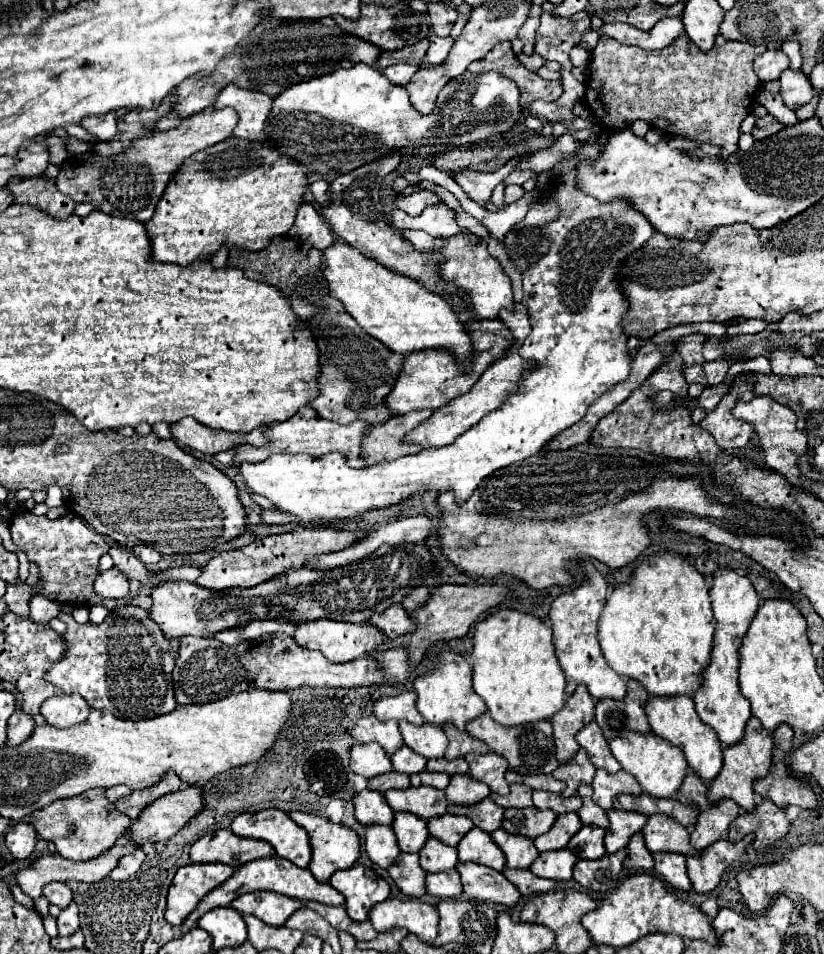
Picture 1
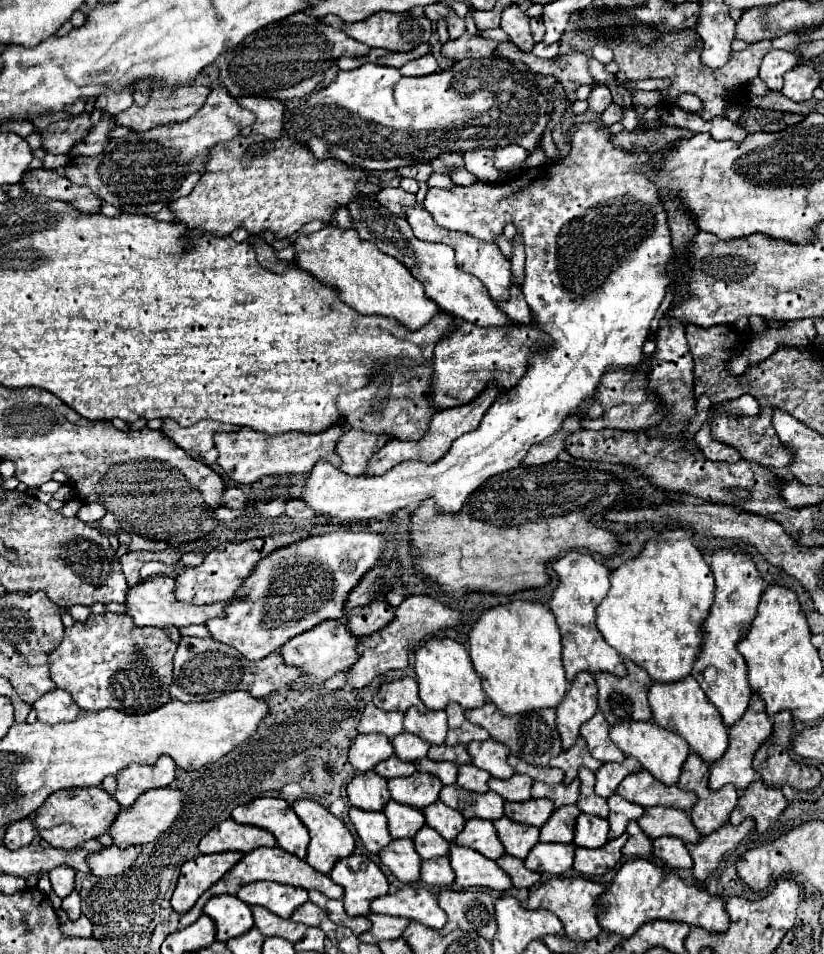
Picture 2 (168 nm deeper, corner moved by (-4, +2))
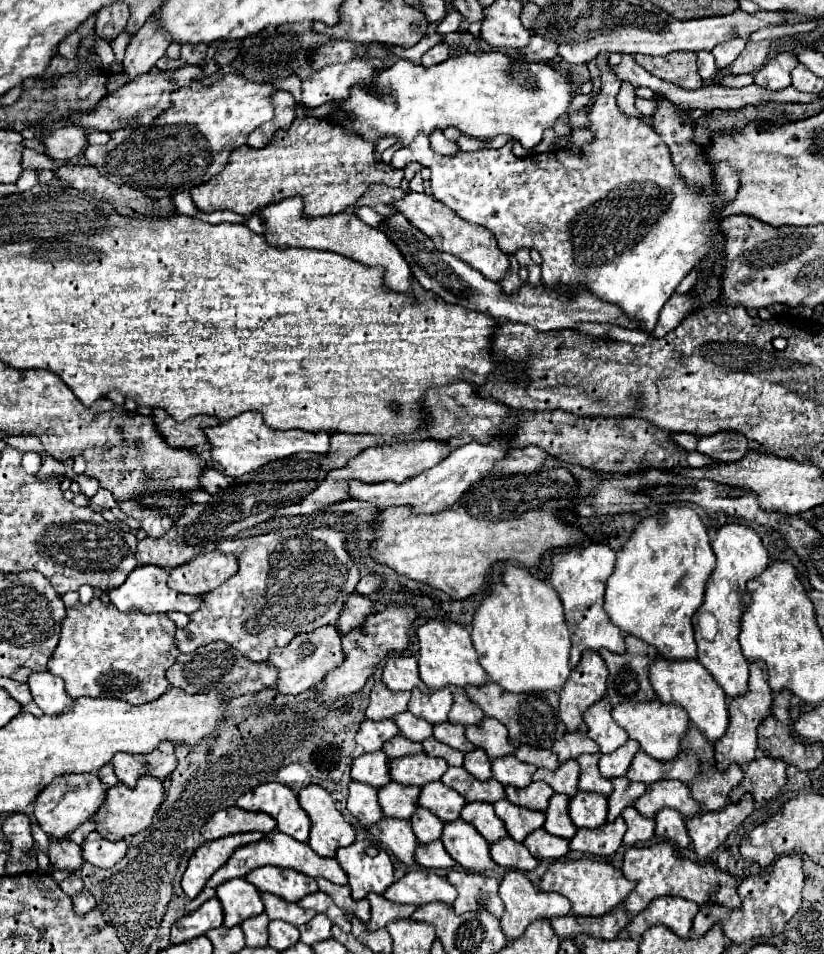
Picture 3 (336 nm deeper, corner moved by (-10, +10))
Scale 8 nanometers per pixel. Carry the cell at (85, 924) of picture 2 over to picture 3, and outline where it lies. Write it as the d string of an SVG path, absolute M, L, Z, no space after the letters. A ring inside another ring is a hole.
M82 890L80 894L74 894L72 904L74 904L74 912L76 914L86 914L86 912L90 912L96 906L94 896L88 890Z

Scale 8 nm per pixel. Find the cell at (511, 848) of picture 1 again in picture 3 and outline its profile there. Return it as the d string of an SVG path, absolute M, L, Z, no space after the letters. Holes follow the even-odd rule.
M506 798L494 802L494 810L496 810L496 816L506 824L508 834L516 842L522 842L530 832L542 828L542 824L544 824L544 812L516 806L516 804L508 802Z

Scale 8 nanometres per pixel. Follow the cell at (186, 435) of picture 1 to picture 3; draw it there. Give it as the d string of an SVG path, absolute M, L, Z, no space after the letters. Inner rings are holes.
M158 408L152 410L152 418L154 418L156 430L166 440L166 444L172 448L194 448L198 444L204 444L206 436L202 428L220 424L220 420L214 416L194 416L186 422L174 422L170 414Z

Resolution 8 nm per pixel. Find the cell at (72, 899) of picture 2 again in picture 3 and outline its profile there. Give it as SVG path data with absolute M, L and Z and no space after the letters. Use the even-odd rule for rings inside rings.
M72 874L72 876L68 876L68 878L64 878L64 880L60 882L60 888L62 888L68 896L74 896L74 894L78 894L78 892L84 888L84 882L82 882L82 878L80 878L78 874Z

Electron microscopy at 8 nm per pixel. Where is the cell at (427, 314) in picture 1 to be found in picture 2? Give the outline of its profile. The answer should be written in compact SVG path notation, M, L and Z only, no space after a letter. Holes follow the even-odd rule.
M326 224L310 236L300 236L294 242L294 248L296 264L326 286L334 288L340 300L352 306L358 314L380 314L394 318L408 330L420 330L430 322L430 318L440 314L440 306L424 294L420 280L416 280L402 262L376 250L370 242L360 240L354 228L342 230Z

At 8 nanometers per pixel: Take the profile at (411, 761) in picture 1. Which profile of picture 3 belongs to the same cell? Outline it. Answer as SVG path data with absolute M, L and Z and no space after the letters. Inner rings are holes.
M402 712L402 714L396 714L396 724L400 728L400 734L414 740L414 742L424 742L426 738L432 736L432 724L426 722L424 718L418 718L414 716L412 712Z

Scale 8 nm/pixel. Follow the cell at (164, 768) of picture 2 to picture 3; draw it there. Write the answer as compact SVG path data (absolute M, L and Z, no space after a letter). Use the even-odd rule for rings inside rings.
M162 742L156 746L156 750L148 754L126 754L118 752L112 758L114 772L120 782L134 788L136 780L140 776L154 776L158 780L164 780L170 772L176 768L176 756L174 756L174 744Z

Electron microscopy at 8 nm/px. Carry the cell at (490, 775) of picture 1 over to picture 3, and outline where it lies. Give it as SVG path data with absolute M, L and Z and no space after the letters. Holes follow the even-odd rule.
M484 716L478 726L466 726L466 738L476 746L486 750L488 758L500 758L514 754L514 746L510 744L508 730L502 722Z

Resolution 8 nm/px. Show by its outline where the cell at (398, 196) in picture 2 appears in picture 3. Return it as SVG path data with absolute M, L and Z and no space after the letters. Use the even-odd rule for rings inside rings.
M370 186L366 190L366 194L356 202L356 208L360 206L370 206L372 210L376 210L382 216L390 216L392 210L392 202L398 200L400 196L404 196L404 192L400 188L388 188L388 186Z

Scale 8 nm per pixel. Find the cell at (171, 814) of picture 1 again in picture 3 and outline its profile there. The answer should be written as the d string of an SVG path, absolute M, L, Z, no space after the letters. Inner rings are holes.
M142 776L138 780L136 788L132 788L132 790L126 784L118 782L116 786L112 786L112 788L106 790L104 804L92 816L92 820L96 822L96 832L100 832L108 840L122 840L124 836L138 834L138 832L146 830L152 824L152 816L158 812L162 800L164 800L162 784L156 778Z

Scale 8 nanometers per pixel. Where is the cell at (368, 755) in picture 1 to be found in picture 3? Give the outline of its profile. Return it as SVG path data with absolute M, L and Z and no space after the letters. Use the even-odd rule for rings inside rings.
M364 720L356 734L356 744L364 748L364 752L376 752L398 734L398 726L394 720Z

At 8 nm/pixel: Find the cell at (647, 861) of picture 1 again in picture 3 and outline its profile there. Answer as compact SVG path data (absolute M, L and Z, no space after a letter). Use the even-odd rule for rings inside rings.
M628 806L622 812L622 818L628 826L628 830L624 834L624 844L626 846L636 846L636 844L648 842L654 836L654 820L638 814L638 810L634 806Z

